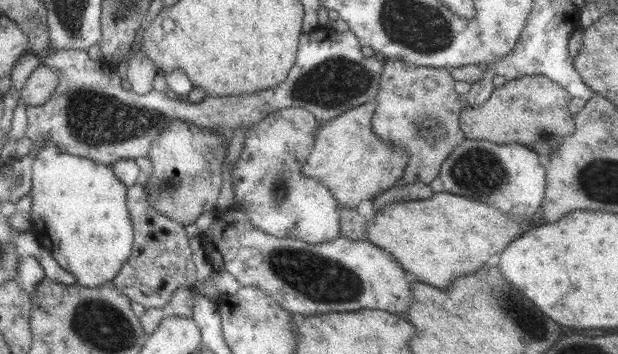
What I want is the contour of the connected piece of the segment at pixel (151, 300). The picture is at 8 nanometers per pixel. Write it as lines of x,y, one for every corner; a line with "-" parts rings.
141,183
129,187
126,194
126,207
133,227
133,248
112,283
132,302
140,303
144,308
162,307
174,290
192,287
196,282
188,236
182,226
154,210

